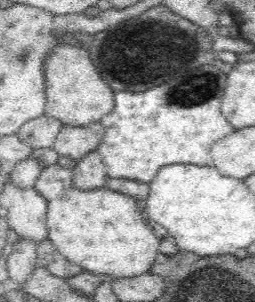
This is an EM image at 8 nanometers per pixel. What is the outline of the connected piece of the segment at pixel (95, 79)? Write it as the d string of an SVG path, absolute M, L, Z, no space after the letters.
M59 43L51 54L44 59L43 72L45 78L46 104L44 113L58 119L62 125L83 127L93 122L99 122L103 116L112 112L114 106L114 91L101 77L94 63L89 59L88 49L80 43Z

